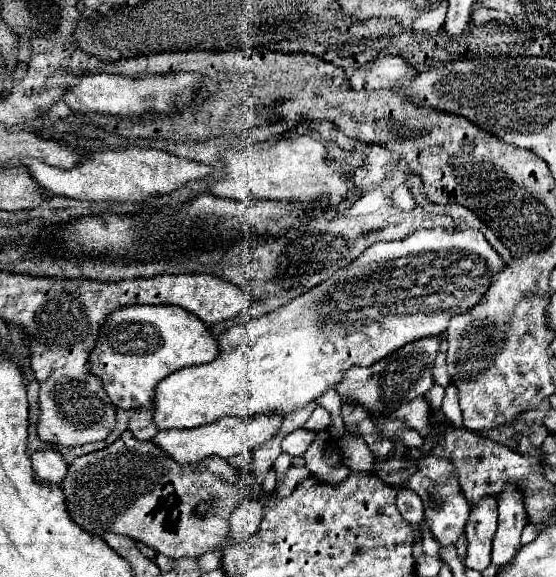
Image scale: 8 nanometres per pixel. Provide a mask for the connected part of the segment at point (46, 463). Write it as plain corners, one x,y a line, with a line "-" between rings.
46,449
46,451
32,453
30,459
32,459
32,469
42,483
62,483
64,481
68,465
62,453
54,449

